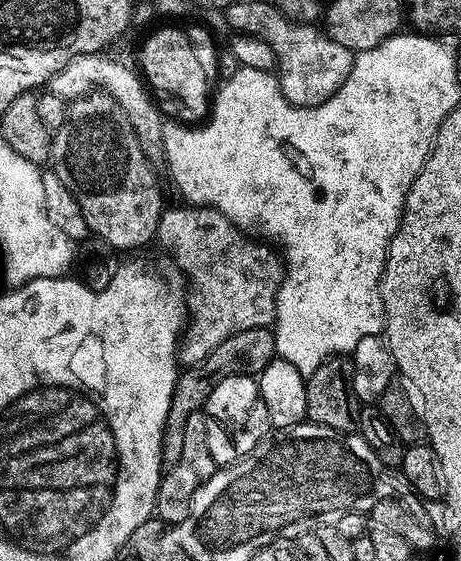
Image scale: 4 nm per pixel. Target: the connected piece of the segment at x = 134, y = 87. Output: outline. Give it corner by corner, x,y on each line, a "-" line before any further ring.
82,53
75,55
70,61
66,61
66,65
62,65
62,69
58,69
48,79
46,91
50,94
56,94
63,101
79,99
89,90
89,79
92,85
107,91
122,105
122,109
130,117
130,123
134,125
136,136
140,139
143,148
159,148
164,138
164,127
162,122
160,123
159,113
156,112
156,103
151,99
153,96
142,78
141,72
135,66
132,67
127,67
126,64
111,59
108,53

